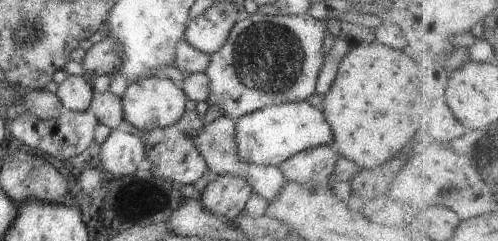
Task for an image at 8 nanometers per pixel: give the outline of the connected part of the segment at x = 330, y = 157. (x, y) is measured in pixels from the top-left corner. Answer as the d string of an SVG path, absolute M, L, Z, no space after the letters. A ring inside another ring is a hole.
M324 144L294 154L278 168L286 174L287 181L325 181L333 176L339 157L331 144Z

